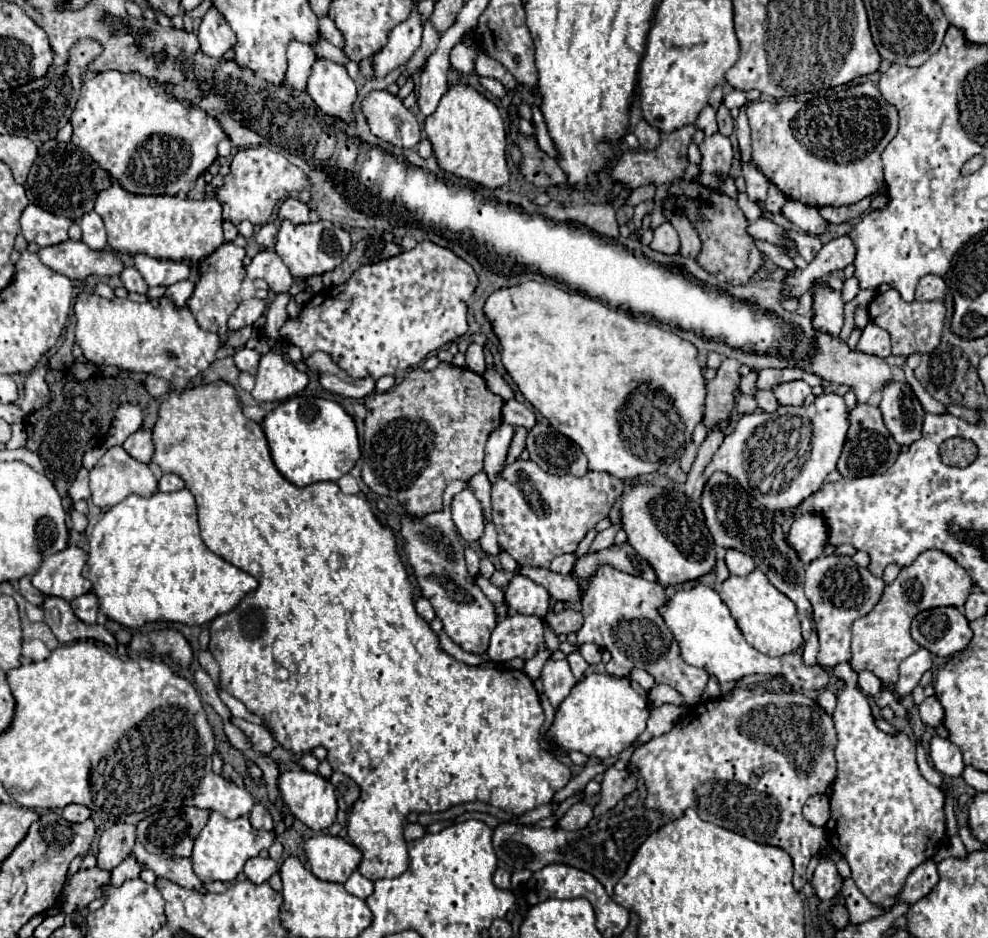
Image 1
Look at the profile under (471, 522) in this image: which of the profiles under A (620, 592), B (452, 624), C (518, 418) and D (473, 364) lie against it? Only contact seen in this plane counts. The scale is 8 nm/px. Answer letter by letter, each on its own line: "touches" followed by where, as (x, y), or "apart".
A: apart
B: touches (455, 528)
C: apart
D: apart

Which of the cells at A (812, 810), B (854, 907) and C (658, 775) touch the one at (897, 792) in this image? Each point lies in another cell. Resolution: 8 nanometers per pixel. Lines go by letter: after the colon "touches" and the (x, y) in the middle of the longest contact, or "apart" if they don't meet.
A: touches (829, 810)
B: touches (866, 896)
C: touches (835, 747)

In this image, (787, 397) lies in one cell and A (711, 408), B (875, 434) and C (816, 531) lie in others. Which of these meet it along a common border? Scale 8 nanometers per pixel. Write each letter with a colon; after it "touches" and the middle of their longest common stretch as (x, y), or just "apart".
A: apart
B: apart
C: apart

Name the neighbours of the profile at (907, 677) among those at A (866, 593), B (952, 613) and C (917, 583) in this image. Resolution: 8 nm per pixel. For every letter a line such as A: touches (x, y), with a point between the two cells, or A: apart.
A: apart
B: touches (928, 650)
C: touches (902, 660)

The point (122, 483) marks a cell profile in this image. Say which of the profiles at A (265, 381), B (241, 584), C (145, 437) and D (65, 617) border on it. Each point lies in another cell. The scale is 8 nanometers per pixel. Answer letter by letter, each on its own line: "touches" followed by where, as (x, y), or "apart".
A: apart
B: touches (127, 496)
C: touches (133, 456)
D: apart

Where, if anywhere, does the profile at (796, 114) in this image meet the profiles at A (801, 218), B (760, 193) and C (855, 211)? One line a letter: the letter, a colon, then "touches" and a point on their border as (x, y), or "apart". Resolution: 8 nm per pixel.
A: touches (803, 202)
B: touches (760, 172)
C: touches (849, 204)

